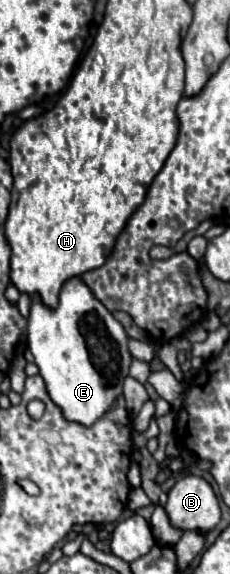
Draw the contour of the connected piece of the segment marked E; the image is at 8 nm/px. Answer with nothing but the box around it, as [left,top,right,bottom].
[27,279,131,427]

